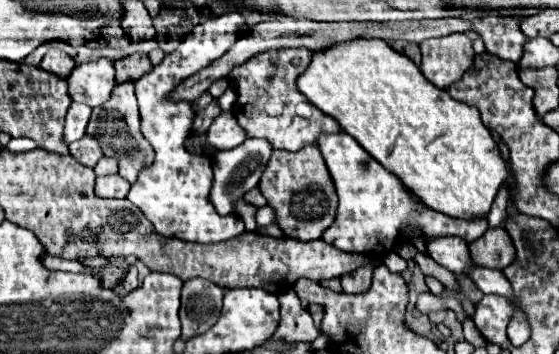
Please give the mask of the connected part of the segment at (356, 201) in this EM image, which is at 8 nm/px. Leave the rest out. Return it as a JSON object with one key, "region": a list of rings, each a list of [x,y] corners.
{"region":[[[346,132],[338,134],[320,134],[314,142],[328,166],[338,196],[338,212],[332,226],[324,232],[324,240],[342,252],[358,254],[380,254],[384,248],[394,250],[396,240],[400,238],[404,222],[416,222],[424,236],[460,236],[466,242],[472,242],[484,234],[488,228],[486,220],[456,220],[434,212],[414,200],[414,196],[402,186],[402,182],[388,172],[380,162],[376,162],[352,136]]]}

